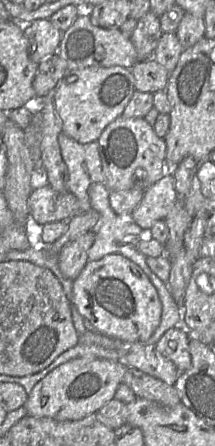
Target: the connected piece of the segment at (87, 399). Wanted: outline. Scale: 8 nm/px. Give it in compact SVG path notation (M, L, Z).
M85 357L72 359L37 382L23 405L26 415L56 421L74 421L97 413L114 398L127 367L129 366L117 360Z

